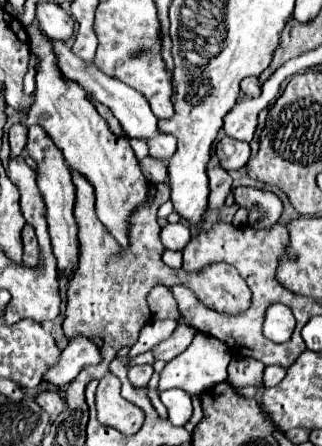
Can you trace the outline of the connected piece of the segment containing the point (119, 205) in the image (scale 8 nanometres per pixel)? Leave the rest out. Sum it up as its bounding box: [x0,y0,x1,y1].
[26,23,148,249]

